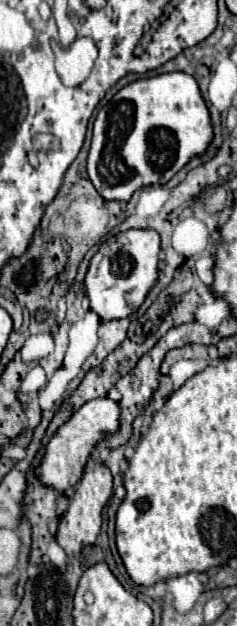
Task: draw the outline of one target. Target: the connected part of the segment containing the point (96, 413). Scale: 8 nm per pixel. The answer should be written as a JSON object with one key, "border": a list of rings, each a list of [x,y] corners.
{"border":[[[99,397],[93,401],[87,401],[79,411],[75,411],[71,415],[71,419],[65,425],[59,427],[55,437],[47,443],[45,459],[35,471],[37,477],[45,485],[49,485],[57,491],[67,491],[83,477],[85,463],[87,463],[89,455],[93,453],[93,449],[97,447],[97,443],[101,443],[105,437],[117,433],[119,429],[121,429],[121,407],[117,401],[113,401],[109,397]]]}

